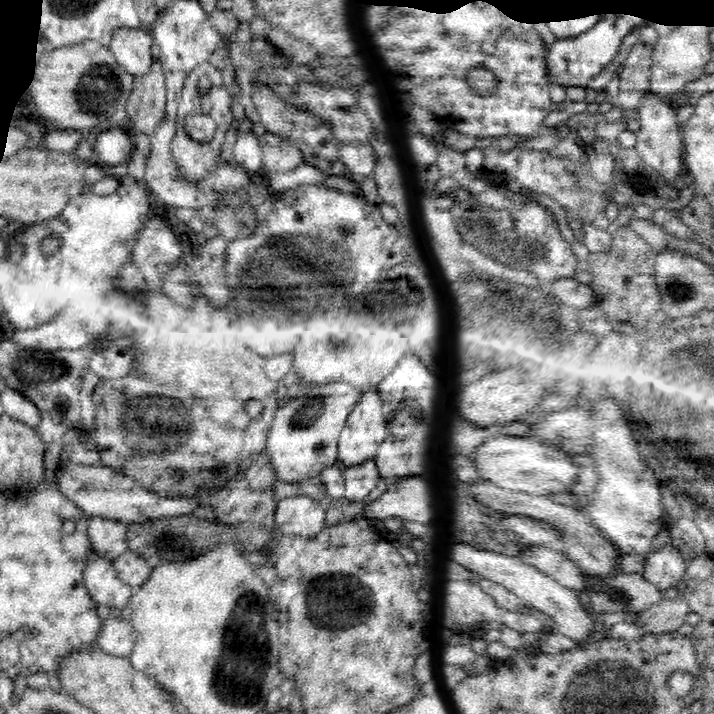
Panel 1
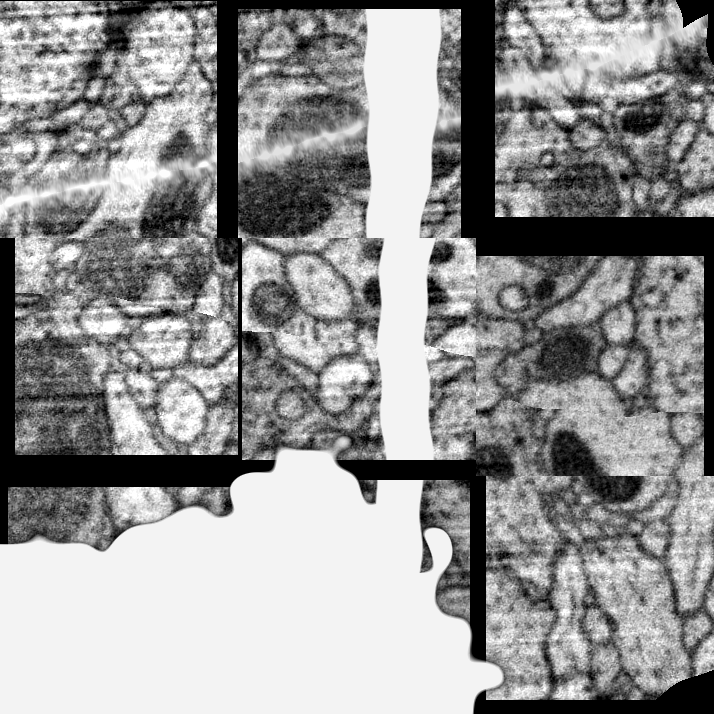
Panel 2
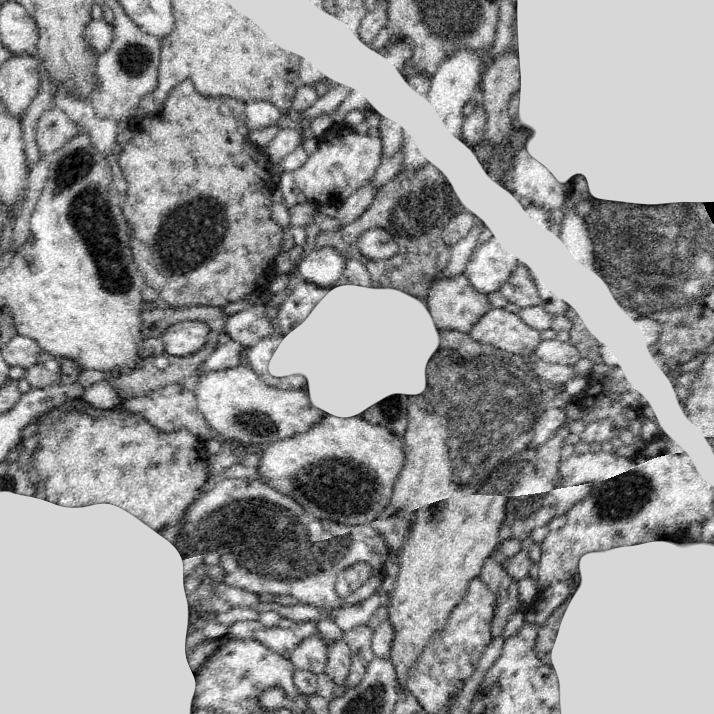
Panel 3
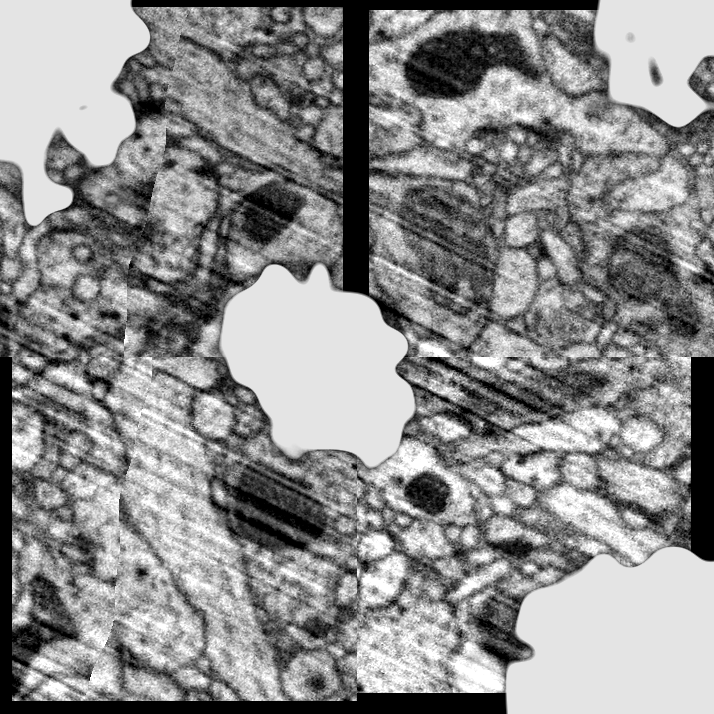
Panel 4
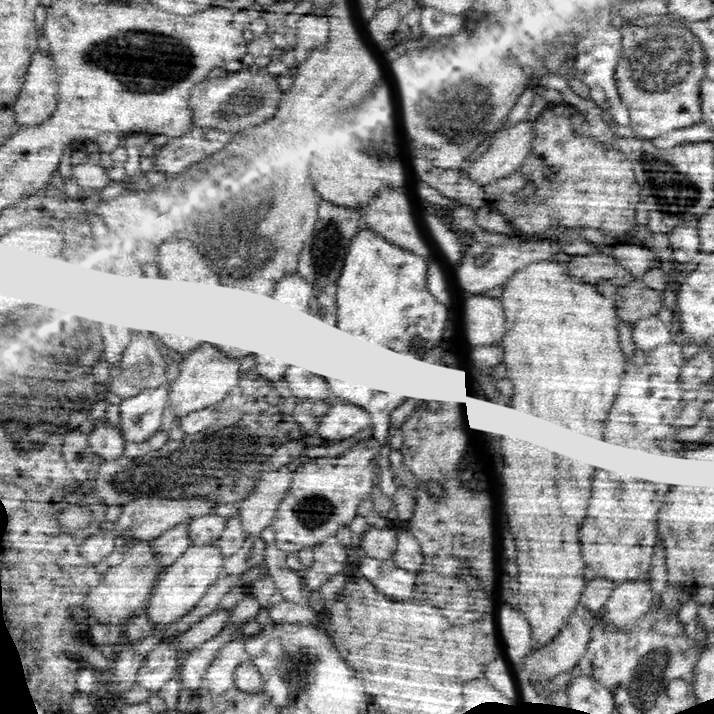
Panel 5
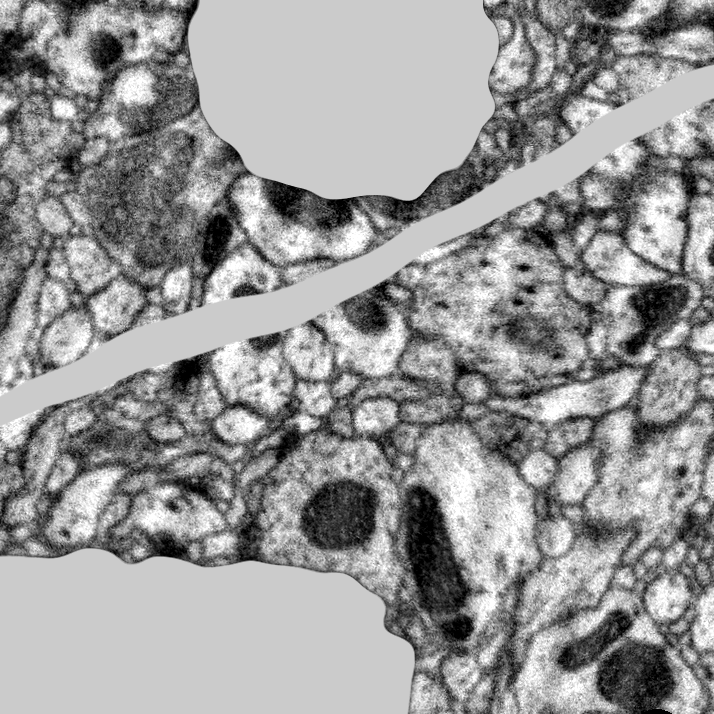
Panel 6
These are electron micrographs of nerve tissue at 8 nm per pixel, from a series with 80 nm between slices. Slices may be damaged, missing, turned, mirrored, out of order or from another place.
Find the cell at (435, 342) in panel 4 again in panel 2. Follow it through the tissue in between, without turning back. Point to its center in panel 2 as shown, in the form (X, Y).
(209, 303)

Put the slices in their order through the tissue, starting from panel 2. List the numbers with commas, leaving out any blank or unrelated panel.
2, 1, 6, 3, 5, 4

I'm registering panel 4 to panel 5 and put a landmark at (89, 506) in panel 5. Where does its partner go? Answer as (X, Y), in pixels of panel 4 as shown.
(628, 395)

